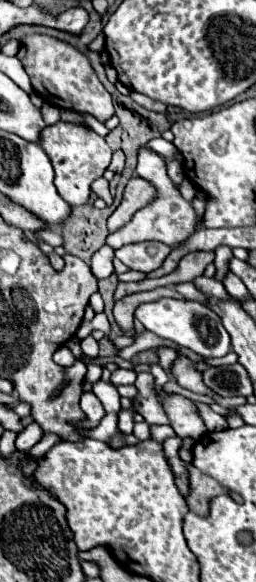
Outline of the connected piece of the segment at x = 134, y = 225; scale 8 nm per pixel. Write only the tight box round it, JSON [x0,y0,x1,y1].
[108,147,198,249]

